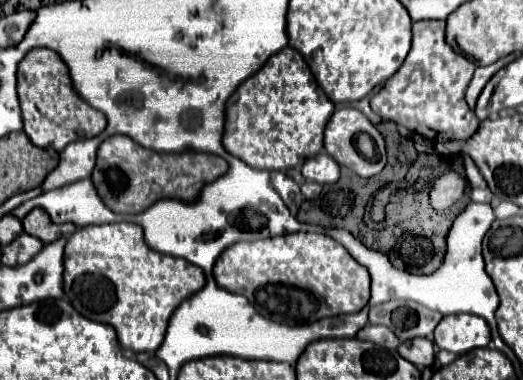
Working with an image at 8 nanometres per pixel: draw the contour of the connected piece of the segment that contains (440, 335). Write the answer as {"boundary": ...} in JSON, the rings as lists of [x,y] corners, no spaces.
{"boundary":[[[447,315],[435,329],[435,345],[455,355],[477,347],[487,347],[491,341],[485,319],[477,315]]]}

